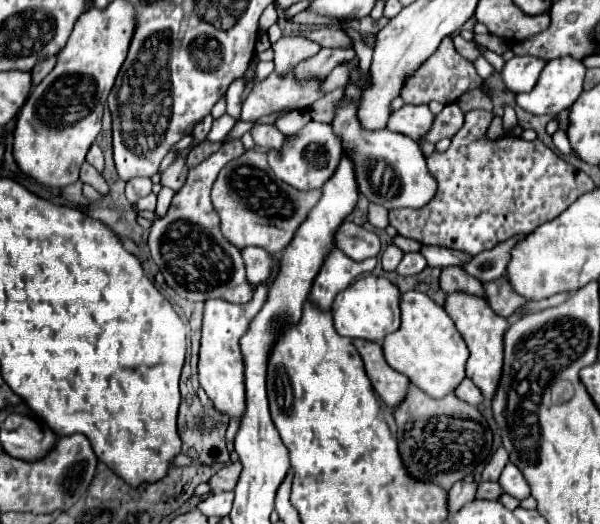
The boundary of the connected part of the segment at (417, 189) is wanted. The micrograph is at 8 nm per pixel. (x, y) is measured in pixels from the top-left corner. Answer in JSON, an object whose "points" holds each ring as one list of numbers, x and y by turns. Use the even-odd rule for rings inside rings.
{"points":[[340,101,336,107,334,117,334,133,342,139,342,145,356,167,356,179,360,193,366,195,370,203,382,205,386,209,398,209,398,207,412,207,420,209,436,195,436,179,430,177,426,159,422,155,420,143,408,139,406,135,396,135,388,129,382,131,366,131,360,127,356,119,358,103,346,103]]}

